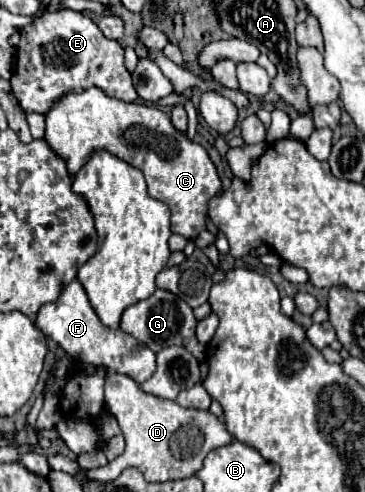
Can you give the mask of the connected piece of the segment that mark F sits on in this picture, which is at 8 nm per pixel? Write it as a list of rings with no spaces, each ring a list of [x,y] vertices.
[[[73,279],[61,291],[57,301],[47,303],[37,311],[35,327],[41,329],[45,333],[45,337],[55,341],[61,349],[65,349],[65,353],[73,361],[91,363],[91,365],[97,365],[97,367],[105,365],[111,371],[129,375],[137,383],[147,381],[155,373],[155,353],[151,349],[147,349],[147,345],[135,341],[135,337],[123,333],[121,329],[113,331],[107,325],[103,325],[101,319],[97,317],[95,309],[91,307],[89,299],[87,299],[83,285],[77,279]]]

